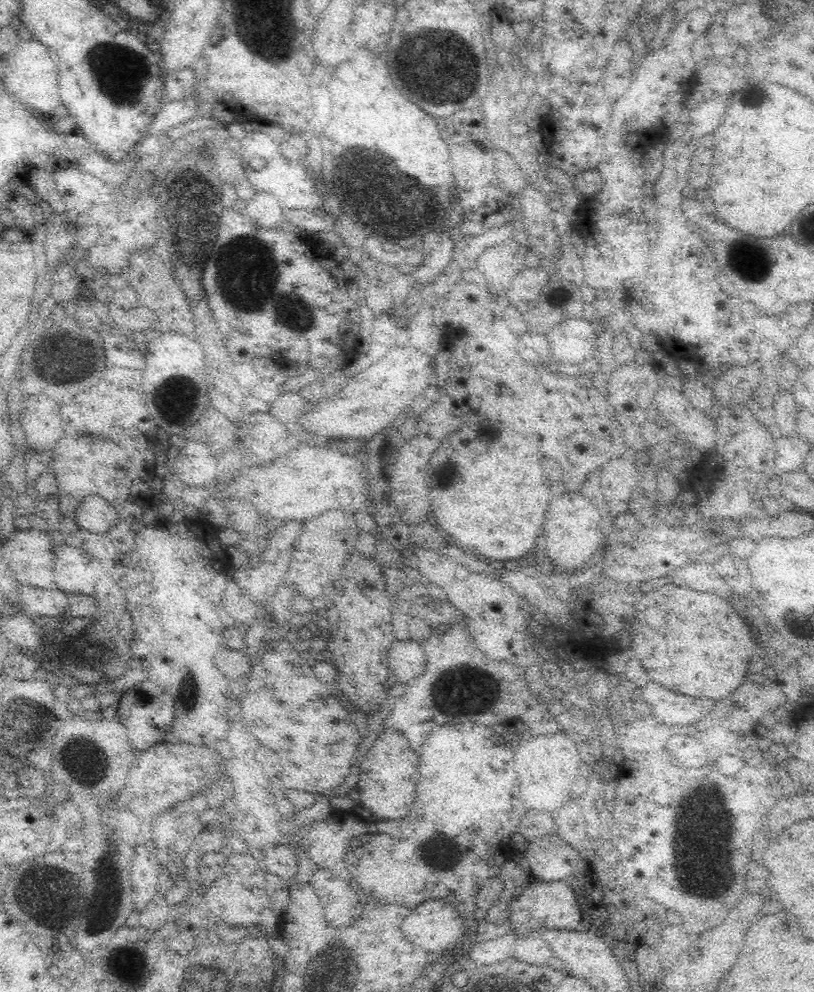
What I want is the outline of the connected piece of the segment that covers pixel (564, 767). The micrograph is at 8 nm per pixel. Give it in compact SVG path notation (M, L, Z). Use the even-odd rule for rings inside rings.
M557 730L550 736L539 733L532 740L522 742L516 748L513 758L520 787L519 794L528 809L538 811L555 811L562 804L562 800L566 800L566 796L576 780L580 762L582 762L574 742L566 736L566 732Z

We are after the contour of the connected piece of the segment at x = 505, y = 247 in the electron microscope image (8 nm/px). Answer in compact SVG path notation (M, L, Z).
M514 240L490 246L478 258L478 270L486 276L486 280L510 280L528 266L527 246Z

